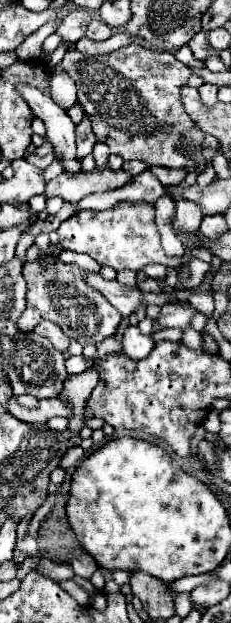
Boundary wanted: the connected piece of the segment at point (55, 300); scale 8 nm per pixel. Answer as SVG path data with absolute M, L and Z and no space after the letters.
M56 256L40 258L36 262L24 264L24 280L28 282L26 310L18 318L18 328L24 332L34 330L40 320L50 320L58 324L68 338L78 340L82 346L98 344L108 336L114 336L122 316L120 312L96 290L86 286L84 272L74 264L62 264Z

